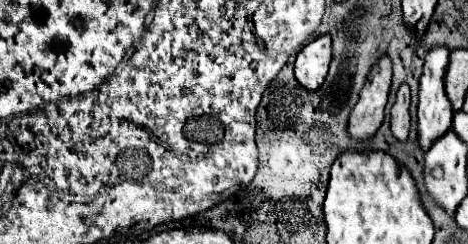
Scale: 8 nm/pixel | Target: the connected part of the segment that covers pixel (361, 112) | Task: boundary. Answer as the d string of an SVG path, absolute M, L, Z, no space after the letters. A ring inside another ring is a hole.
M383 55L367 75L361 97L349 117L349 133L355 139L369 139L383 123L383 111L391 87L391 59Z

